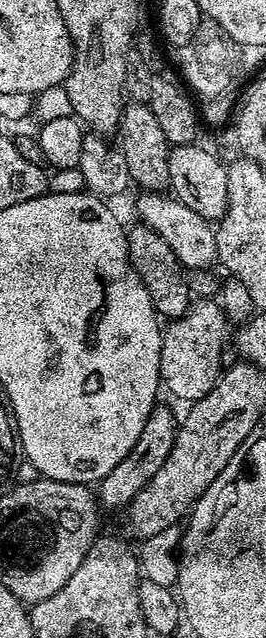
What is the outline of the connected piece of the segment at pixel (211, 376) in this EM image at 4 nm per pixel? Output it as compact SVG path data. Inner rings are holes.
M198 299L191 304L190 310L183 317L173 318L162 330L160 347L161 384L174 397L185 403L204 399L208 391L218 382L224 372L222 348L226 345L226 336L231 326L217 300Z

